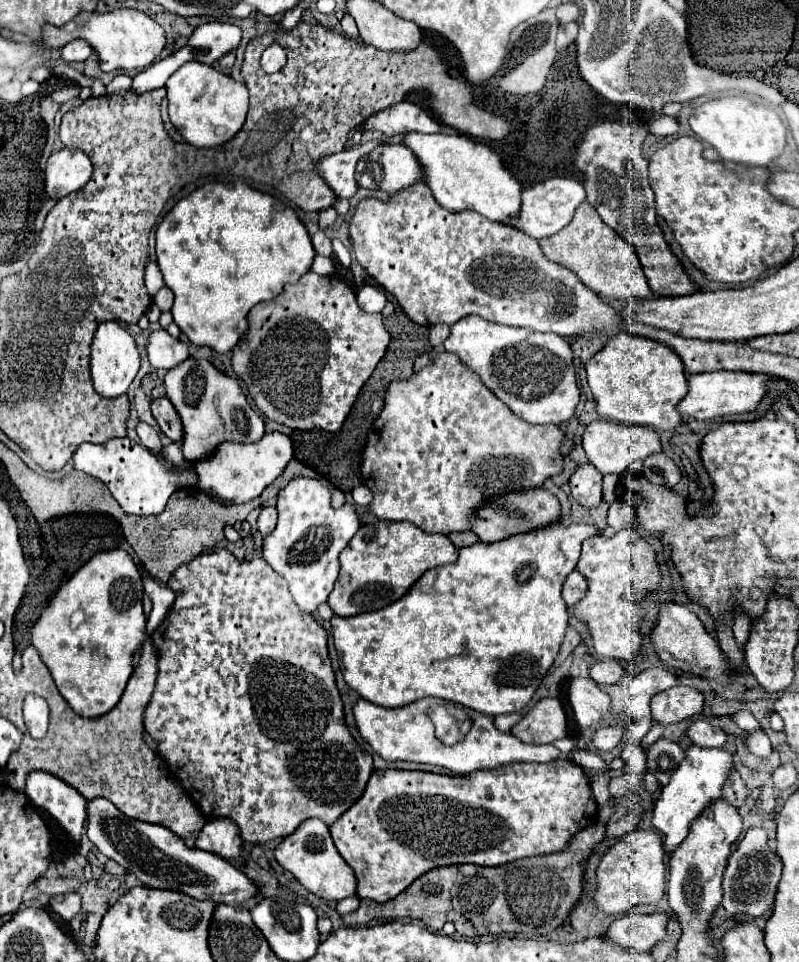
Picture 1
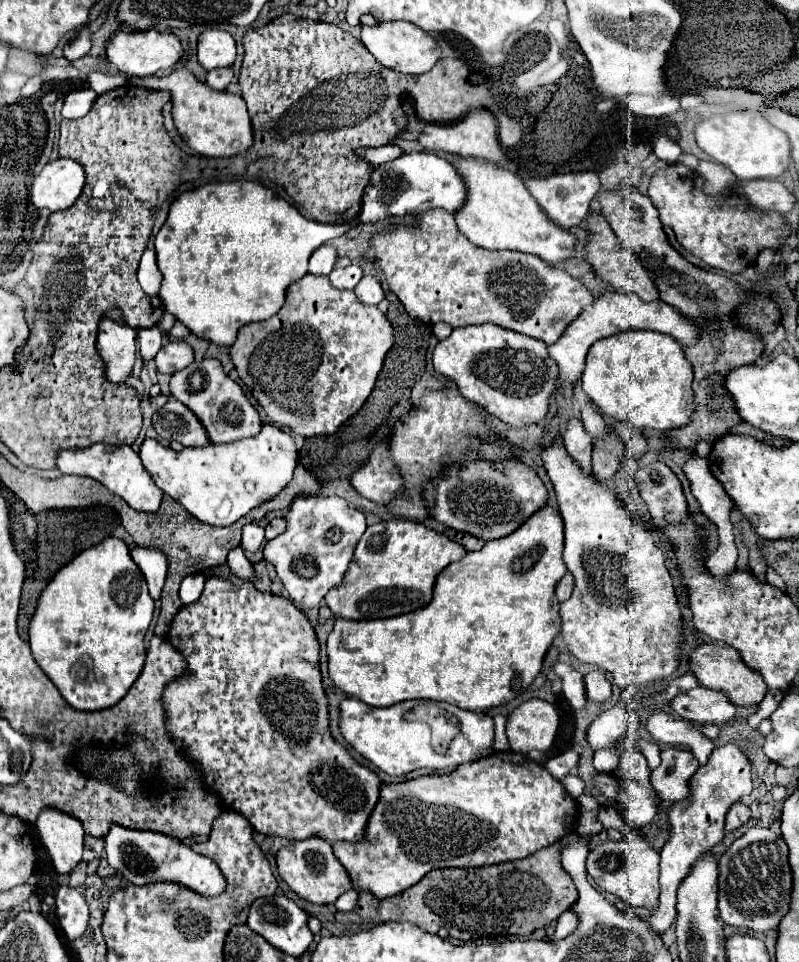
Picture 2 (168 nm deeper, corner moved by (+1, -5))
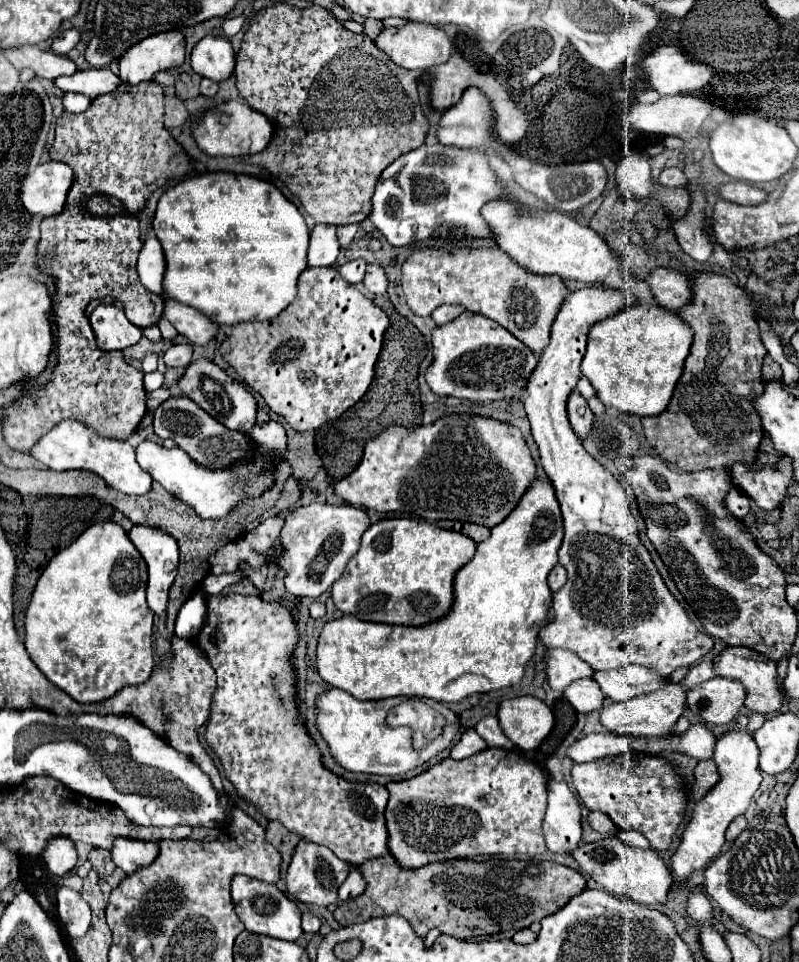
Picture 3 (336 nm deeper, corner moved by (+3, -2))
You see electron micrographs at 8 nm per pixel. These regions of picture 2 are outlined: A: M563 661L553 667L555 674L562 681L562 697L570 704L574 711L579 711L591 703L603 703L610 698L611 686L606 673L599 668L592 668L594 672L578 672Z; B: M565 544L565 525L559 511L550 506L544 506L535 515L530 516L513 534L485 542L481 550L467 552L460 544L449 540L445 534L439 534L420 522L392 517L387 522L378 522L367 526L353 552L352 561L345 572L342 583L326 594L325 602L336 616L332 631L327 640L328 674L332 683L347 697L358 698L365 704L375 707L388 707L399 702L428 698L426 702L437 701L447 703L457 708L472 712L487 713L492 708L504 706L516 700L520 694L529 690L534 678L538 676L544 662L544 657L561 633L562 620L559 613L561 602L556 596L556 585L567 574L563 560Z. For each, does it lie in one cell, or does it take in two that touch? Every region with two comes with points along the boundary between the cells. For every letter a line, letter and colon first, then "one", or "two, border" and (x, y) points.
A: two, border (584, 672), (583, 681), (588, 700)
B: two, border (467, 553), (449, 563), (437, 575), (431, 597), (422, 607), (374, 619), (336, 617)

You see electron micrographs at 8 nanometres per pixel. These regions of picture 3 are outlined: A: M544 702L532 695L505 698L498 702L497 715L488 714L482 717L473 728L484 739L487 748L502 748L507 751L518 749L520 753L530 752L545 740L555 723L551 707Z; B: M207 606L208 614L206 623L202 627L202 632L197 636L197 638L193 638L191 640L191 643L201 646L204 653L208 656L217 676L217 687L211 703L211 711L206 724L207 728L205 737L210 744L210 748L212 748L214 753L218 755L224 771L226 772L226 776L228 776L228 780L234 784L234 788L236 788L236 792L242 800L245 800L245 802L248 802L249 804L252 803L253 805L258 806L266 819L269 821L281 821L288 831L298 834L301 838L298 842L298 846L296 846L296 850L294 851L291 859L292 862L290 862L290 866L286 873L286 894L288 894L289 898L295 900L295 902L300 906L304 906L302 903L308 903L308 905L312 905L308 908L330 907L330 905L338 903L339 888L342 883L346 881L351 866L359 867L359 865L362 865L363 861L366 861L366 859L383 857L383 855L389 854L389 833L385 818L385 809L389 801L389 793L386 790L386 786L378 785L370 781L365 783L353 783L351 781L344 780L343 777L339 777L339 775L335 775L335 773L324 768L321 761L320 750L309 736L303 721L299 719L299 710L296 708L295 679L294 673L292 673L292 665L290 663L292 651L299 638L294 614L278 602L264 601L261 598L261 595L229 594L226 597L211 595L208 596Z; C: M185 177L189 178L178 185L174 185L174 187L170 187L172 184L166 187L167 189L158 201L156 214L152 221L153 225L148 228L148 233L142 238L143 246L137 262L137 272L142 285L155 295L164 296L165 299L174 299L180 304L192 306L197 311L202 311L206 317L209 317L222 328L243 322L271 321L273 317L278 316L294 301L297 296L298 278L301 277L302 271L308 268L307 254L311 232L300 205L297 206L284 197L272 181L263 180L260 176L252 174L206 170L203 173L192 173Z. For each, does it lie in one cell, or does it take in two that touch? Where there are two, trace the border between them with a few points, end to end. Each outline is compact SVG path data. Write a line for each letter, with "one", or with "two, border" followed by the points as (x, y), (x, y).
A: two, border (496, 715), (503, 734), (516, 748)
B: two, border (301, 840), (310, 840), (325, 846), (350, 866)
C: two, border (152, 225), (153, 231), (162, 247), (165, 260), (162, 281), (164, 295)

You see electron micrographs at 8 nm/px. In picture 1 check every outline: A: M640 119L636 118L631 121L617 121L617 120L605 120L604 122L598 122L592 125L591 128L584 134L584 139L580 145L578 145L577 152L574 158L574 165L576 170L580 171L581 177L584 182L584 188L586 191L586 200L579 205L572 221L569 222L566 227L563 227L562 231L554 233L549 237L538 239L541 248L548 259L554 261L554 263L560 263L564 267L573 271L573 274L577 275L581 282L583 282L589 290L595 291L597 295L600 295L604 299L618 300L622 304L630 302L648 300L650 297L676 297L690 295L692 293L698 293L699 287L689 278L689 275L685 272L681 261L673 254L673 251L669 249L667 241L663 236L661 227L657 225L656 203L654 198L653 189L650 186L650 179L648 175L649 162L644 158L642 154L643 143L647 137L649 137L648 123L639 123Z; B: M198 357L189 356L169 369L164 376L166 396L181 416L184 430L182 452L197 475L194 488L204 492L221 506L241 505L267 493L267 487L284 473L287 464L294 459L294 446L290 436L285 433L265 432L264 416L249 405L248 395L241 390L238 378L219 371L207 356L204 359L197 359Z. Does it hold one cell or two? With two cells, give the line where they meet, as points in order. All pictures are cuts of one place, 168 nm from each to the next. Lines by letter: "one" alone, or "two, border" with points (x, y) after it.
A: two, border (585, 200), (596, 210), (600, 218), (634, 249), (653, 296)
B: two, border (266, 434), (255, 442), (249, 443), (223, 441), (206, 457), (189, 462)

